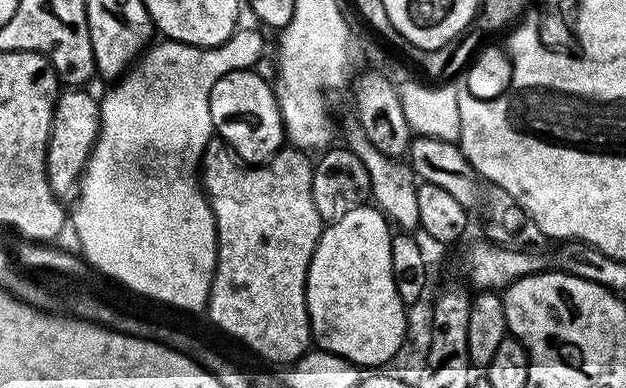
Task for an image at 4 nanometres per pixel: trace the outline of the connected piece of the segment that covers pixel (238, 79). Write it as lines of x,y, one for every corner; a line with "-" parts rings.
253,69
232,71
219,77
211,89
209,108
214,132
232,147
234,155
246,165
266,163
286,142
277,92
269,81
257,76

